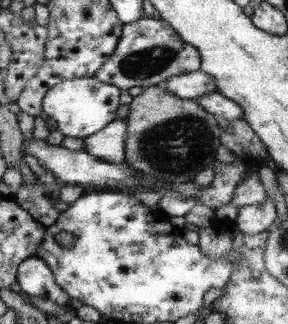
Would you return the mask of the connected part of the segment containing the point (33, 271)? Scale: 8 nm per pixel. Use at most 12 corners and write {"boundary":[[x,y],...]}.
{"boundary":[[34,255],[17,269],[21,291],[69,305],[48,264]]}

